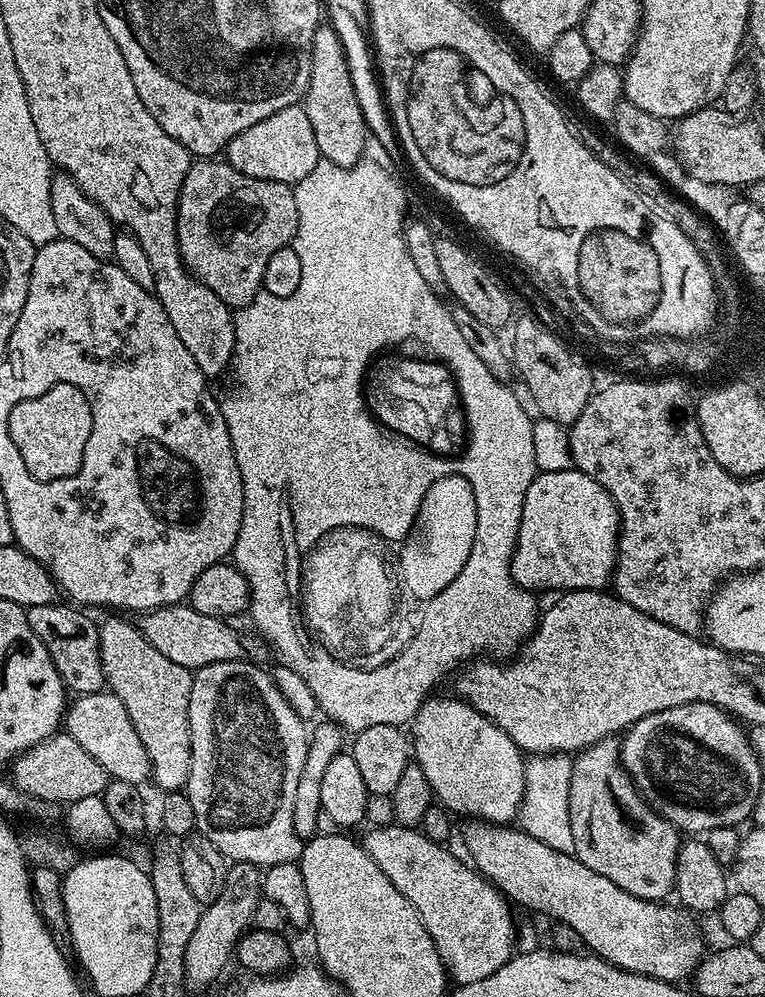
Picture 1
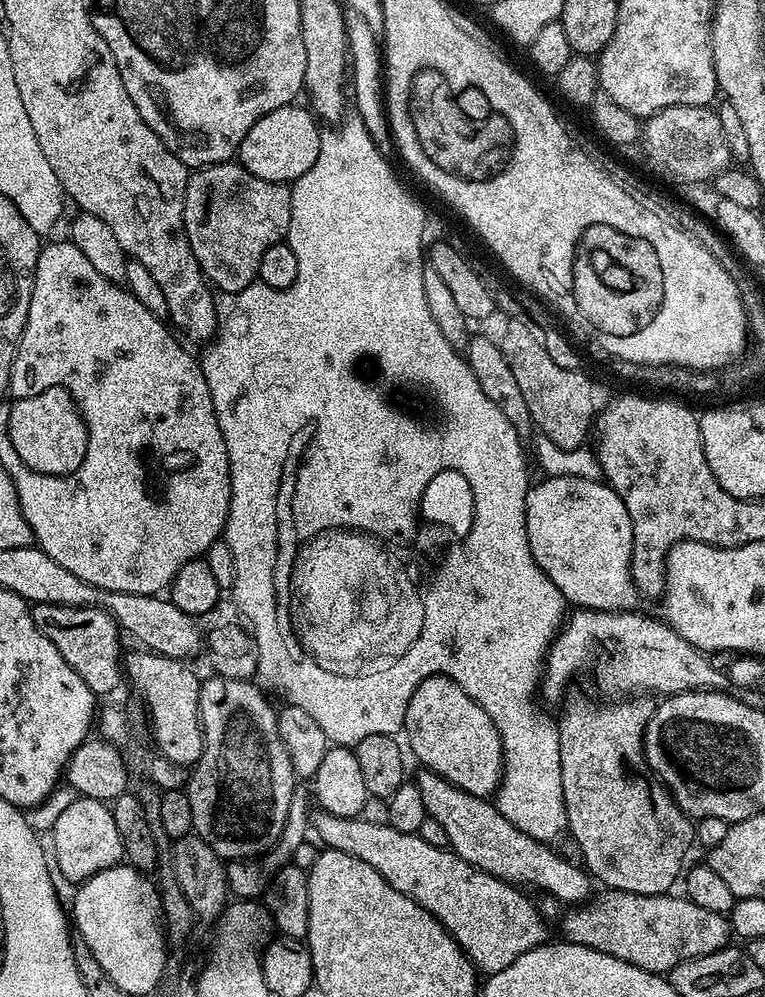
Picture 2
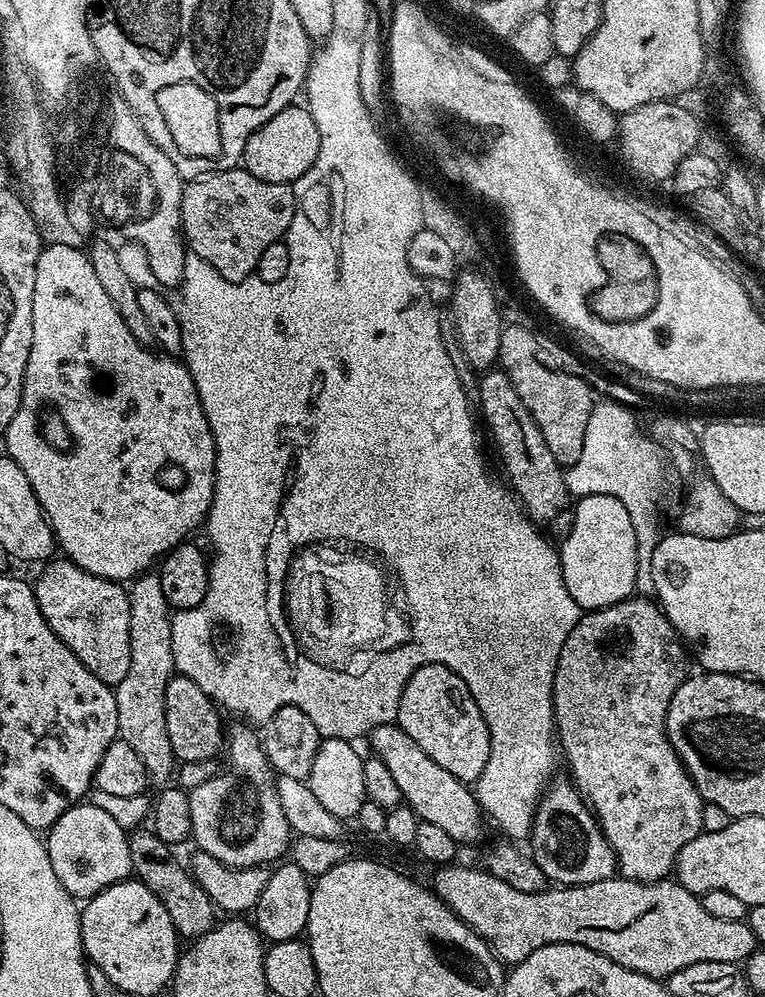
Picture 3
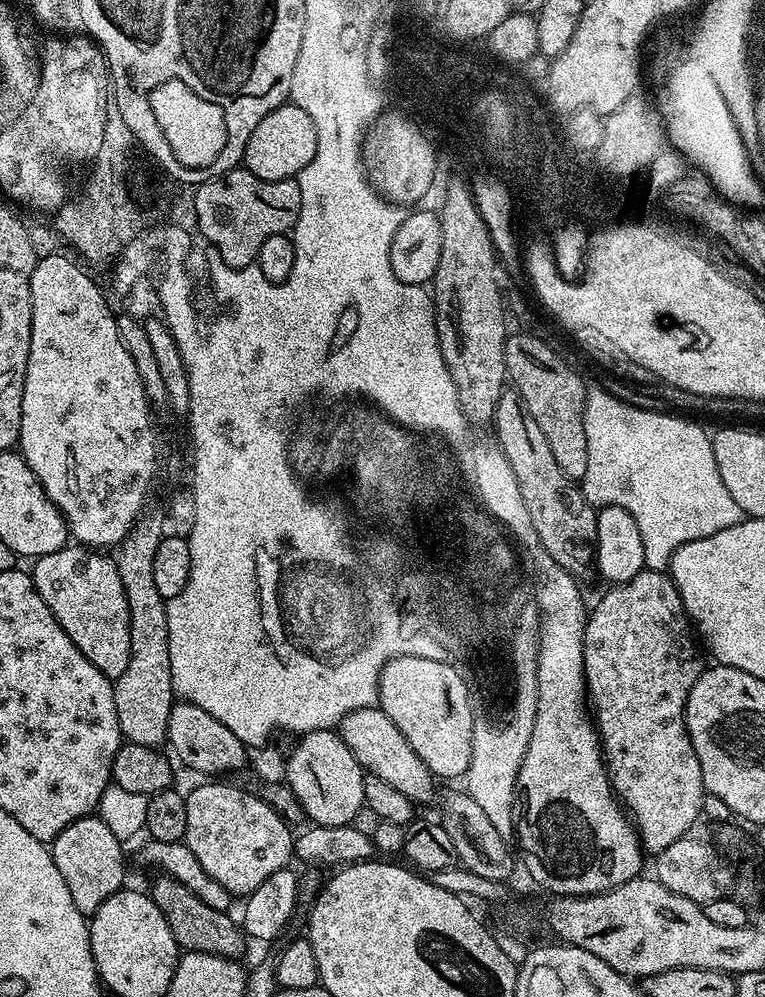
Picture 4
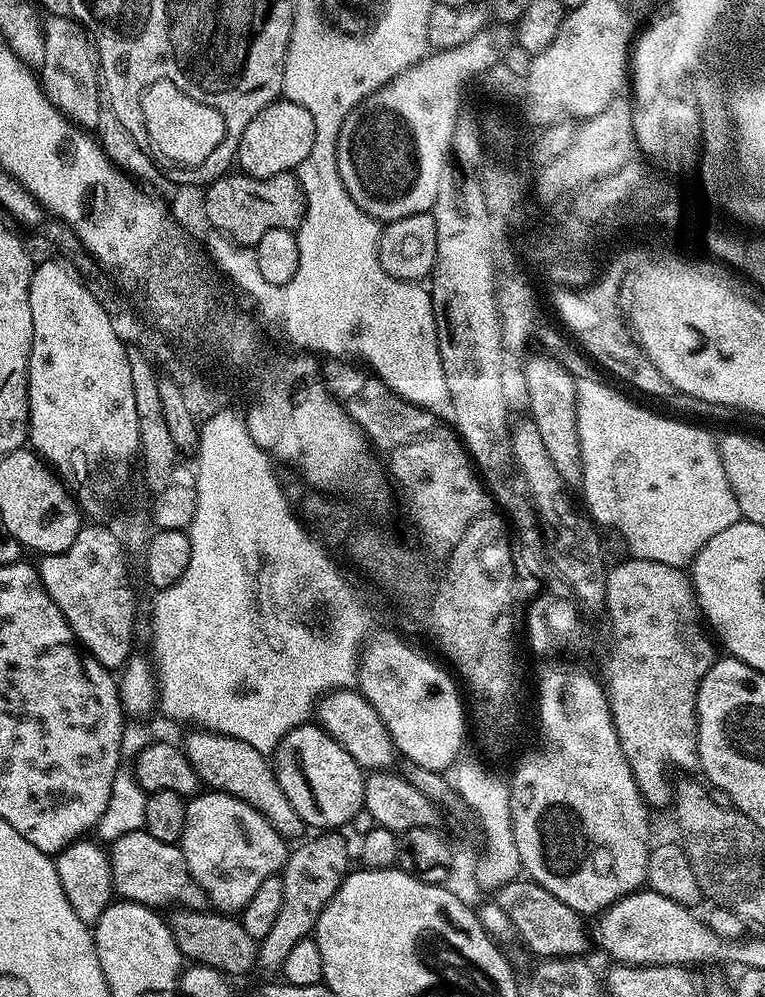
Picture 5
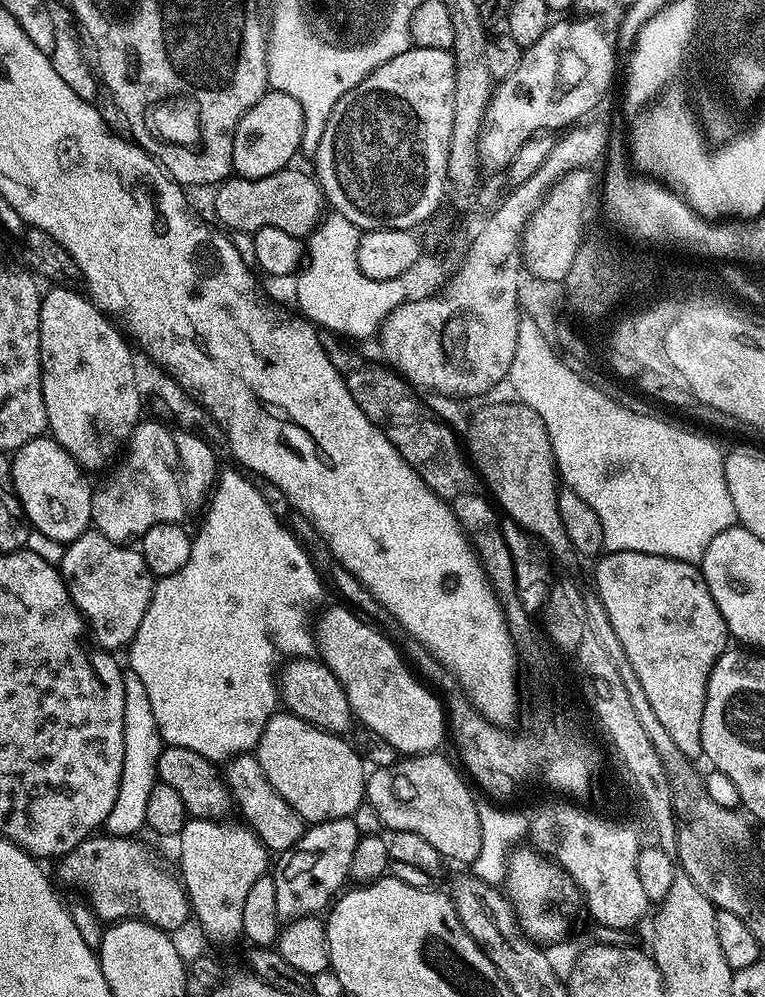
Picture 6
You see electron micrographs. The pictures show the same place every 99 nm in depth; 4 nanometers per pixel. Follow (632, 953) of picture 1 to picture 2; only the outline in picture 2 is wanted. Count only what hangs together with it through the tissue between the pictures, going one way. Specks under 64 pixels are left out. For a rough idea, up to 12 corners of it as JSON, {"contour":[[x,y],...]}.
{"contour":[[424,770],[448,848],[508,884],[576,906],[593,881],[491,799]]}

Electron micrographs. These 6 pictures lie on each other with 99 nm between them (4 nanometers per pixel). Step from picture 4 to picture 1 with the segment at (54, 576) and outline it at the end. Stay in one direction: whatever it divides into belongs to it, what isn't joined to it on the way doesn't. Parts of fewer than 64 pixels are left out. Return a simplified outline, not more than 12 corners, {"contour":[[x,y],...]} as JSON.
{"contour":[[27,609],[69,693],[105,687],[100,629],[87,611]]}

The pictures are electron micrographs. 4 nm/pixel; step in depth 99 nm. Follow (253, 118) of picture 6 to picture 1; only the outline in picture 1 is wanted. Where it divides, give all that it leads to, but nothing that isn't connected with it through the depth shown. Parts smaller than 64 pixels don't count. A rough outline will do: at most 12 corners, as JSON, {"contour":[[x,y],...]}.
{"contour":[[300,104],[254,122],[226,162],[295,186],[321,159]]}

